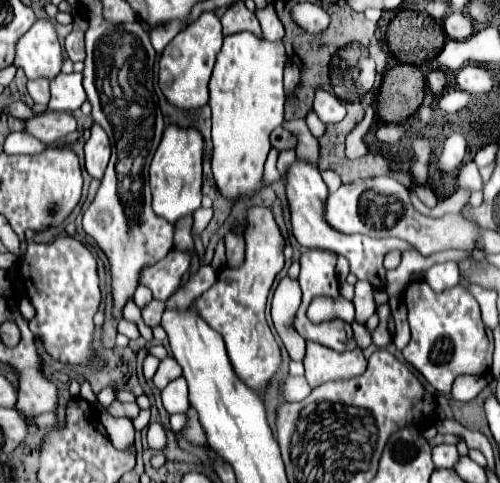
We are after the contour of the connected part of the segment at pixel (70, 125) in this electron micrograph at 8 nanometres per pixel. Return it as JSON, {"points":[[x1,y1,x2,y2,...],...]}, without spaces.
{"points":[[44,111,24,121,24,133,30,133,42,143,52,143,58,137,66,137,72,131,76,131,76,119,70,113,62,111]]}

